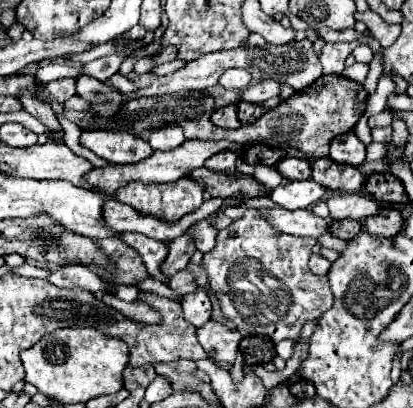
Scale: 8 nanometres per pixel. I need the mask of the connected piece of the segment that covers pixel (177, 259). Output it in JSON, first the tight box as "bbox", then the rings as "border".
{"bbox":[161,234,197,276],"border":[[[183,234],[183,236],[175,238],[171,242],[171,246],[169,246],[167,260],[161,264],[161,272],[165,276],[177,274],[179,270],[183,270],[189,264],[189,260],[191,260],[191,256],[193,256],[195,250],[197,250],[195,242],[193,242],[193,238],[189,234]]]}

